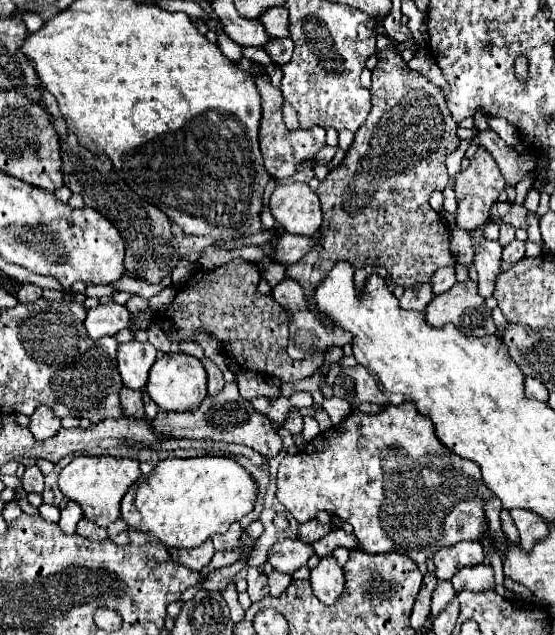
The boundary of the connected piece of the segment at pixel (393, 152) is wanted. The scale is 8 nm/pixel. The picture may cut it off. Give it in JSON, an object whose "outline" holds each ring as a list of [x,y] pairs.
{"outline":[[[386,48],[378,54],[378,64],[372,72],[370,94],[372,110],[364,126],[360,126],[352,148],[346,152],[344,162],[338,168],[330,170],[326,180],[316,190],[324,212],[324,222],[318,230],[318,246],[314,246],[314,250],[310,250],[300,262],[290,266],[292,280],[298,280],[304,290],[308,310],[316,314],[324,326],[334,326],[334,322],[330,316],[322,314],[316,308],[314,290],[320,286],[322,278],[328,276],[332,266],[340,260],[350,262],[354,270],[364,268],[368,264],[386,266],[388,274],[398,276],[398,282],[402,282],[404,288],[428,282],[428,278],[438,268],[456,264],[456,258],[450,252],[450,232],[448,228],[444,228],[438,212],[434,212],[428,204],[432,192],[446,188],[448,174],[444,160],[460,144],[456,136],[458,124],[448,114],[448,106],[444,106],[442,88],[434,86],[422,74],[408,70],[396,48]]]}

